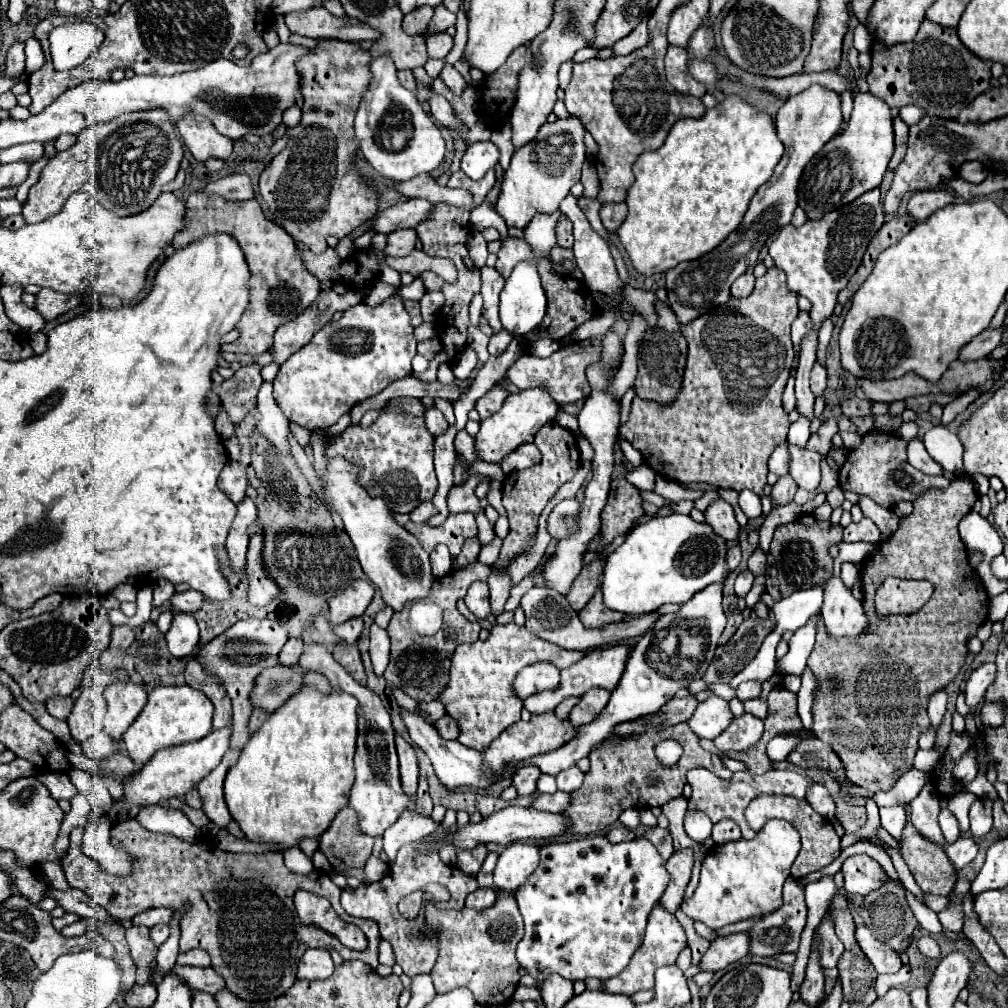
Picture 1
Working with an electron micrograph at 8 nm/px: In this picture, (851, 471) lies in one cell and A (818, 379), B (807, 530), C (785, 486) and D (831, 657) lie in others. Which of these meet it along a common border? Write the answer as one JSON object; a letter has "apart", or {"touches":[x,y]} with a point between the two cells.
{"A":"apart","B":"apart","C":"apart","D":{"touches":[932,489]}}

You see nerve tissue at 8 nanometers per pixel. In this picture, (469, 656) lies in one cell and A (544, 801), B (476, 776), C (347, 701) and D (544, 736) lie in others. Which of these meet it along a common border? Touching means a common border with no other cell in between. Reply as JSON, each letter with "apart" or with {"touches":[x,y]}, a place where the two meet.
{"A":"apart","B":{"touches":[467,746]},"C":"apart","D":{"touches":[501,733]}}

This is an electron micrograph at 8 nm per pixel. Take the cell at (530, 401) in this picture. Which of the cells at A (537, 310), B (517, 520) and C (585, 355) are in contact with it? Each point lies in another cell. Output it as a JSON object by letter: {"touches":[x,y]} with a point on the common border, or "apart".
{"A":"apart","B":{"touches":[541,427]},"C":{"touches":[545,391]}}

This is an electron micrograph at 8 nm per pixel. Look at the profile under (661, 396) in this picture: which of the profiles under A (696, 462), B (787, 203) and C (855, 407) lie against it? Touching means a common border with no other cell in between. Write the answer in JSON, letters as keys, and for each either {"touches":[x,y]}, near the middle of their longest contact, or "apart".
{"A":{"touches":[682,379]},"B":{"touches":[673,312]},"C":"apart"}

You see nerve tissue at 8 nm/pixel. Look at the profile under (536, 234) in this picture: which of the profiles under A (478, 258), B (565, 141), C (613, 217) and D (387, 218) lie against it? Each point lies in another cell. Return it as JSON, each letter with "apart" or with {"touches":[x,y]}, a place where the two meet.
{"A":"apart","B":{"touches":[540,214]},"C":"apart","D":"apart"}

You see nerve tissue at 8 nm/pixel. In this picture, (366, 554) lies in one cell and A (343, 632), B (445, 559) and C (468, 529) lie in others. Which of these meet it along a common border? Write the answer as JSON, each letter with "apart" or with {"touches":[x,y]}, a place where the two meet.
{"A":"apart","B":{"touches":[431,566]},"C":{"touches":[416,538]}}

